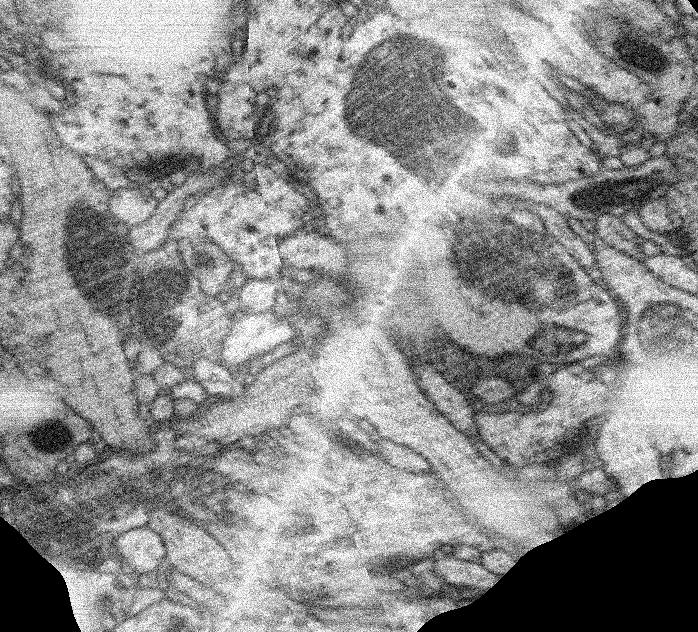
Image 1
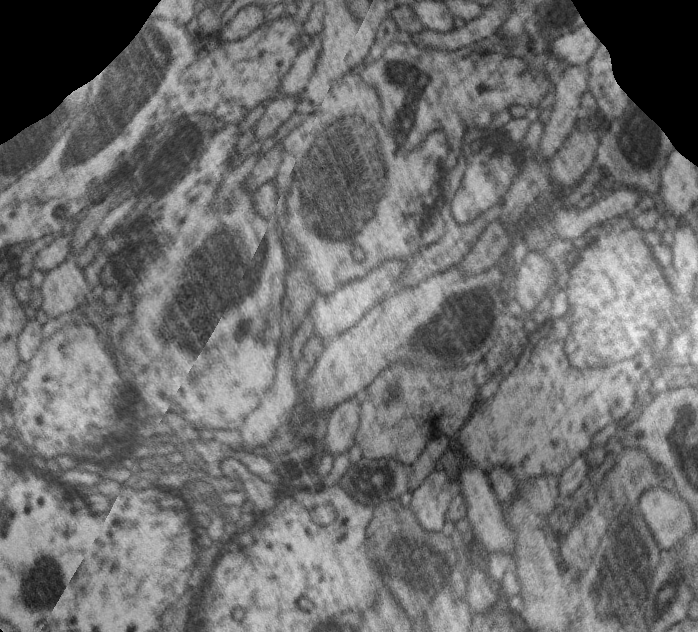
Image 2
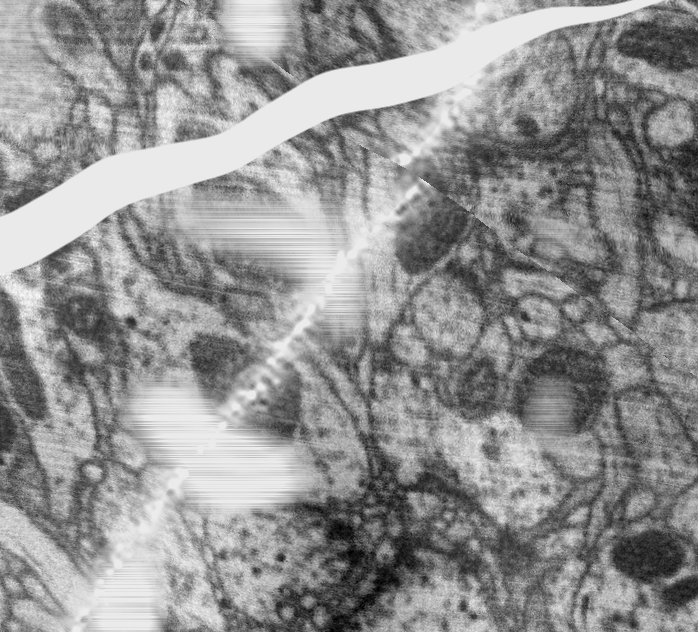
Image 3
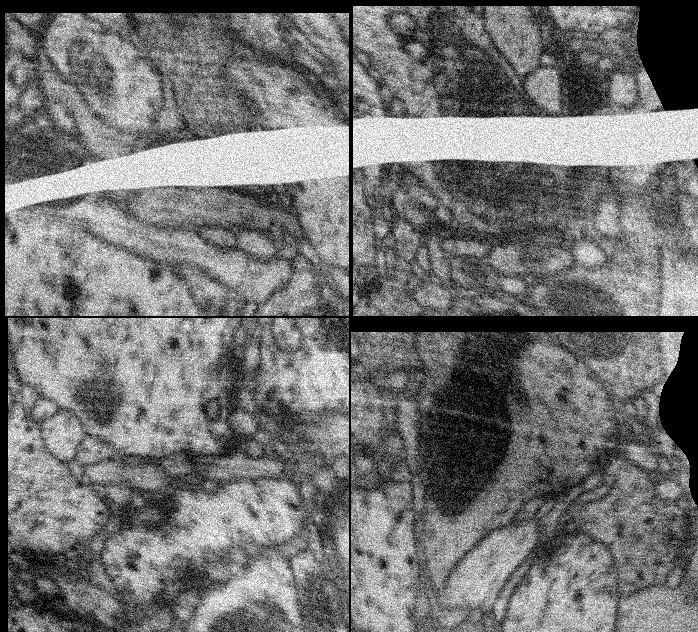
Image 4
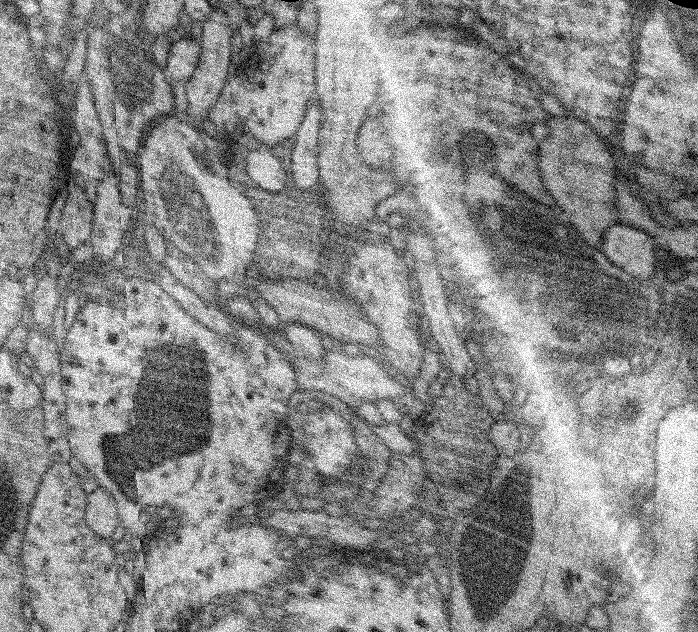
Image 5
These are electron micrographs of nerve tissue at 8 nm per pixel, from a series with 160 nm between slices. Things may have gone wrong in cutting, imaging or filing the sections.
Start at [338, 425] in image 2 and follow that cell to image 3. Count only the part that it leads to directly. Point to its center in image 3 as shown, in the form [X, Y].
[405, 343]

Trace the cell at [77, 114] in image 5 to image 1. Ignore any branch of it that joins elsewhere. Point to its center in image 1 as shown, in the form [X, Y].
[672, 270]

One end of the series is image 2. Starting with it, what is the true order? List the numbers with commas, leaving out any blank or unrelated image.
2, 3, 1, 5, 4

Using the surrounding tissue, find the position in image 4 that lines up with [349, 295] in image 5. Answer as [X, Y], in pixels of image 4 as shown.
[306, 199]

